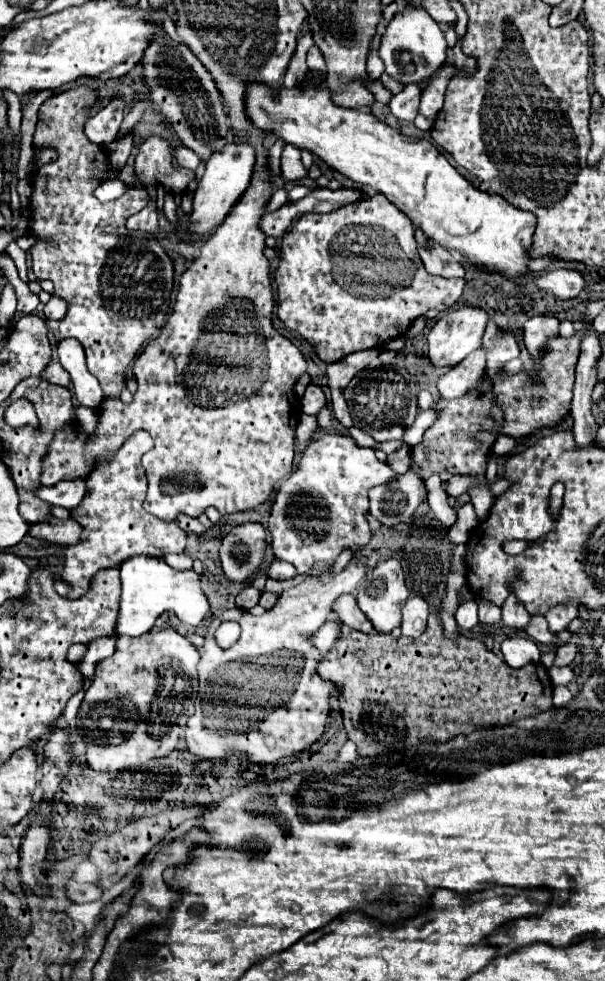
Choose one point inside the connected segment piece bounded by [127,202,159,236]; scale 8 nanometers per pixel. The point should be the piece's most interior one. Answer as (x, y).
(146, 221)

